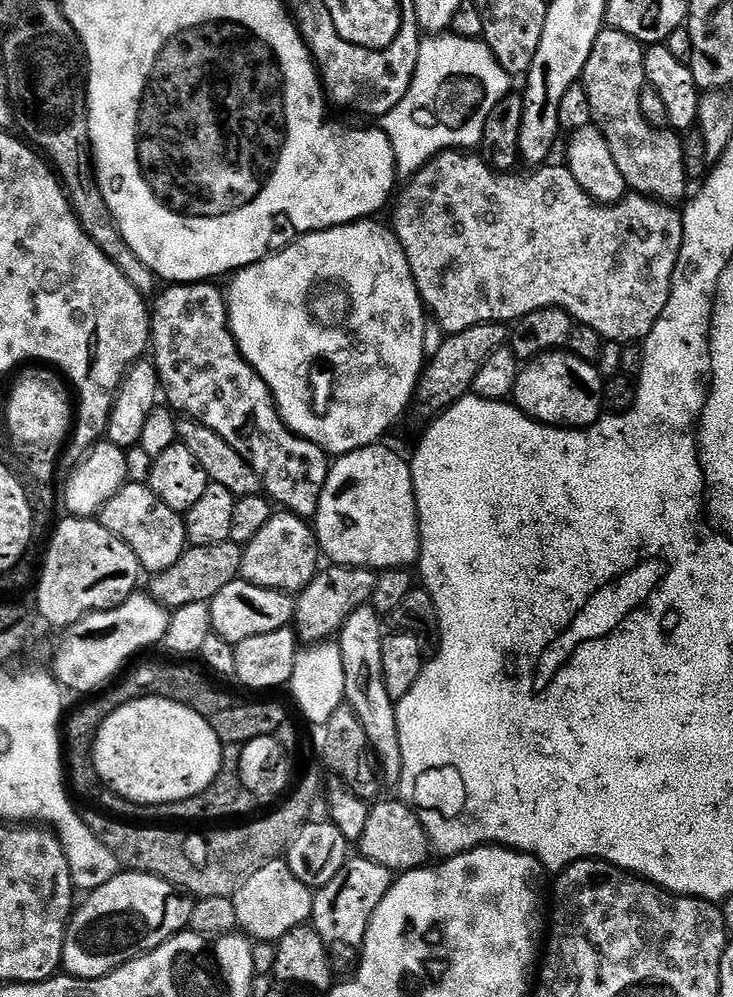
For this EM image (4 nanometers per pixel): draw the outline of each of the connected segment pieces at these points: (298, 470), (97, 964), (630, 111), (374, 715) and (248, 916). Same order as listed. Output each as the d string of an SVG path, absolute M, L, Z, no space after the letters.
M172 284L151 305L150 352L160 375L163 399L168 399L177 413L184 412L180 414L205 424L234 446L260 477L263 491L284 507L281 509L312 518L320 495L326 492L329 453L284 423L268 384L244 361L228 326L225 297L214 285Z
M131 875L91 889L85 895L88 897L84 905L73 911L72 919L68 921L62 961L63 971L67 975L78 980L97 980L109 976L115 968L154 951L171 936L189 927L193 905L181 895L175 884L160 876Z
M600 31L586 61L582 83L588 95L595 127L606 138L625 185L633 193L651 196L653 200L683 201L684 191L690 187L690 181L683 166L681 137L672 130L659 132L651 128L640 113L640 91L646 88L645 51L645 45L640 41L632 40L621 32Z
M365 606L359 608L354 614L350 614L350 618L345 622L343 628L340 629L338 645L341 650L342 666L344 667L342 692L351 693L348 700L364 727L368 747L375 763L378 765L379 771L383 775L385 772L386 775L396 778L399 777L400 767L402 766L402 750L400 749L400 735L398 734L398 722L396 721L396 704L390 698L390 690L386 686L386 678L384 677L384 641L386 639L386 631L384 632L383 626L380 625L380 620L382 620L381 613L374 612L371 607Z
M277 858L241 881L231 901L236 911L237 925L253 941L280 942L291 937L295 928L303 928L311 921L313 898L313 889L294 877L285 859Z

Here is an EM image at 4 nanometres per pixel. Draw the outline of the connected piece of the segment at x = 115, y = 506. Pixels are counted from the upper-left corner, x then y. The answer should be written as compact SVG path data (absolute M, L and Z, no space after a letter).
M147 483L123 484L118 494L110 498L110 502L100 511L98 519L106 526L106 530L132 547L134 554L140 559L141 569L148 574L170 570L170 566L174 566L174 562L182 558L188 544L184 516L163 504Z

